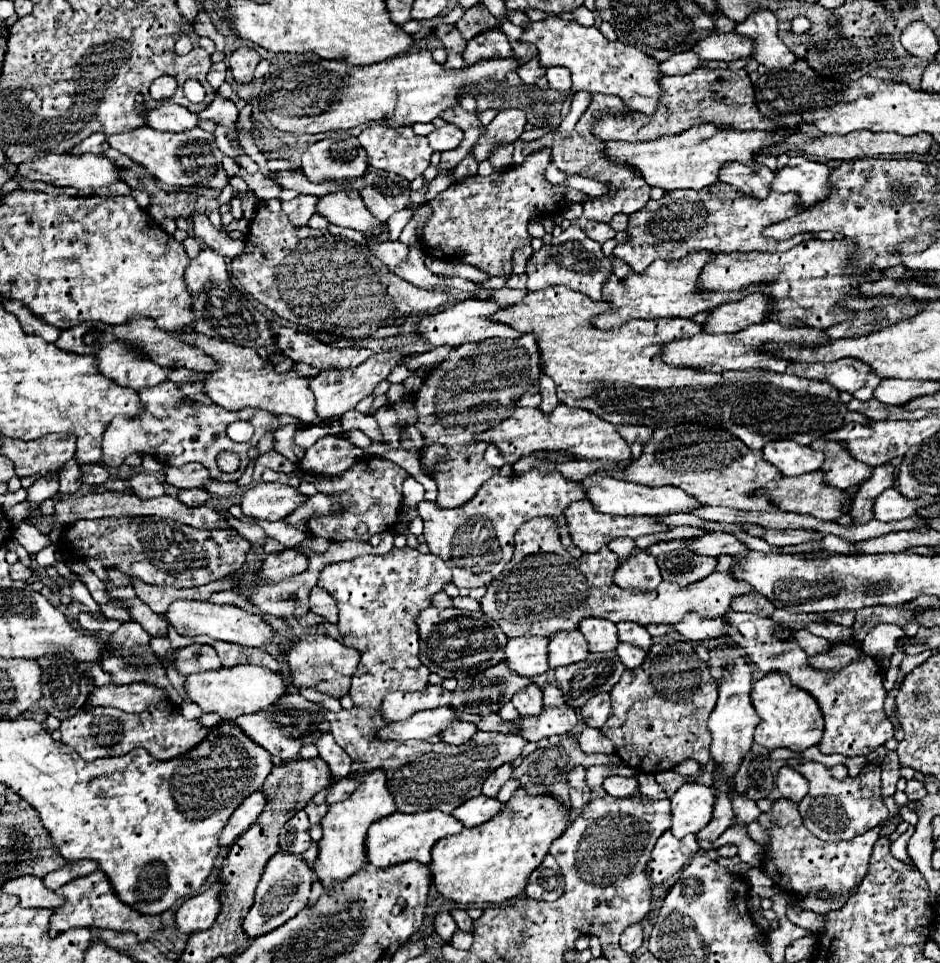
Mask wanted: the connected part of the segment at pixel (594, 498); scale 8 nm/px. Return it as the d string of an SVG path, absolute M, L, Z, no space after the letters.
M589 475L583 479L589 501L601 513L609 515L671 515L671 513L693 513L703 505L677 487L645 487L629 481L619 481L603 475Z

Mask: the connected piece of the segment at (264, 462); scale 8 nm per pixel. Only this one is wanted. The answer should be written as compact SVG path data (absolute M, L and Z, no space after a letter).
M275 449L273 451L267 451L263 455L259 455L259 459L255 461L255 469L253 469L253 481L259 481L261 479L261 473L265 469L279 469L279 471L293 471L293 463L289 459L285 459L281 453L277 453Z

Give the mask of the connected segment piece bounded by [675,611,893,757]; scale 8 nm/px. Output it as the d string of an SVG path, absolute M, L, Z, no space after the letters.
M727 611L721 619L701 619L699 615L685 615L681 623L675 625L675 631L689 641L703 641L719 635L731 635L733 641L743 647L749 659L763 671L781 671L787 673L791 683L809 691L825 717L825 733L819 743L819 751L825 755L841 753L841 755L869 755L877 747L881 747L887 739L893 737L893 723L883 713L883 699L887 695L883 687L885 669L869 655L861 655L849 661L845 667L835 671L815 669L807 663L807 653L799 647L793 633L787 639L779 639L777 633L785 631L783 621L775 621L771 617L757 617L749 613Z

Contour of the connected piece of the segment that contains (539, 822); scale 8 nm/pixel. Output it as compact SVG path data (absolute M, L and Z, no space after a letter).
M519 789L505 805L501 815L481 823L477 827L463 829L461 835L441 839L433 845L431 871L437 891L455 903L503 903L519 897L527 885L527 879L535 867L541 865L549 853L551 843L565 831L569 823L569 811L561 811L559 803L553 803L549 795L527 795Z

